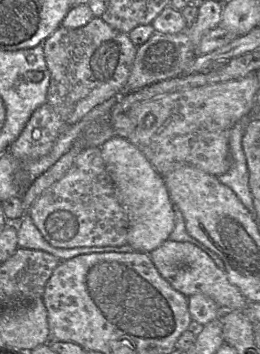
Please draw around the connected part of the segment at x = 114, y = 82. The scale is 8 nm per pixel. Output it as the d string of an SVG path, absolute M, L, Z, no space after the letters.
M93 17L88 24L76 29L59 26L42 45L50 72L47 103L67 124L78 122L95 106L122 94L137 51L137 46L133 44L127 34L113 29L99 17Z

